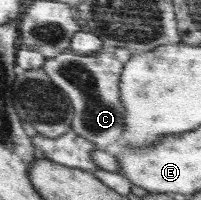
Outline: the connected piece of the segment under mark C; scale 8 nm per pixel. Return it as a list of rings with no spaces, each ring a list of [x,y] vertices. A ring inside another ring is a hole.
[[[70,50],[63,51],[55,58],[47,58],[43,71],[71,97],[75,111],[73,130],[77,135],[95,143],[95,149],[110,150],[123,132],[127,130],[126,108],[122,101],[122,73],[125,65],[120,63],[113,52],[78,55]]]

